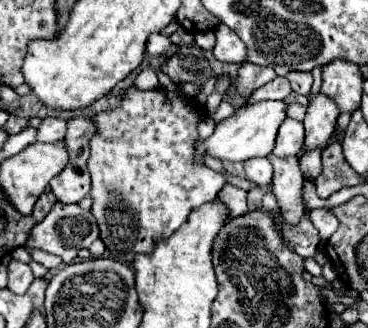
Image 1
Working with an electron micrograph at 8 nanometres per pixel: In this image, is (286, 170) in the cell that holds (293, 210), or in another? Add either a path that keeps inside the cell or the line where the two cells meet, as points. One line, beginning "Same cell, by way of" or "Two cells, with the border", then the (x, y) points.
Same cell, by way of (288, 190)

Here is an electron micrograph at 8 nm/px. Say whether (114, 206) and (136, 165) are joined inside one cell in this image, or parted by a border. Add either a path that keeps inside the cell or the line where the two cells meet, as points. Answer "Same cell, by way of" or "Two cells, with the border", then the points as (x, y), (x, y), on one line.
Same cell, by way of (124, 187)

